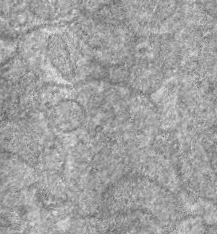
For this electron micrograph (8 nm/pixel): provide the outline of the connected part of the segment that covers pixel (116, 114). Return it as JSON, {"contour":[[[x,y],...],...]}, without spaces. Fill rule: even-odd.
{"contour":[[[89,78],[73,86],[44,84],[39,91],[38,109],[46,114],[55,138],[64,148],[65,162],[61,174],[75,194],[75,214],[94,216],[102,212],[104,193],[125,177],[146,177],[173,194],[183,187],[177,167],[153,146],[154,138],[160,132],[159,114],[148,95],[135,91],[127,84],[112,83],[106,78]]]}

